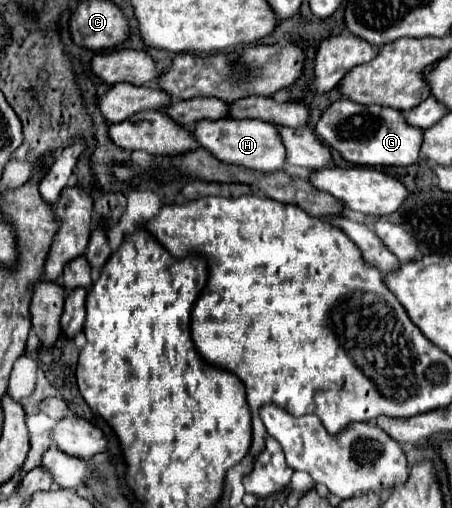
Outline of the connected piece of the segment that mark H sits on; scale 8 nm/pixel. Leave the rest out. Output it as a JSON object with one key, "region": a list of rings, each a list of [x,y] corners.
{"region":[[[220,118],[220,120],[200,120],[192,126],[194,140],[206,148],[216,160],[230,164],[230,166],[244,166],[250,170],[260,172],[276,172],[286,162],[286,150],[278,132],[272,124],[260,120],[234,120],[234,118]]]}

